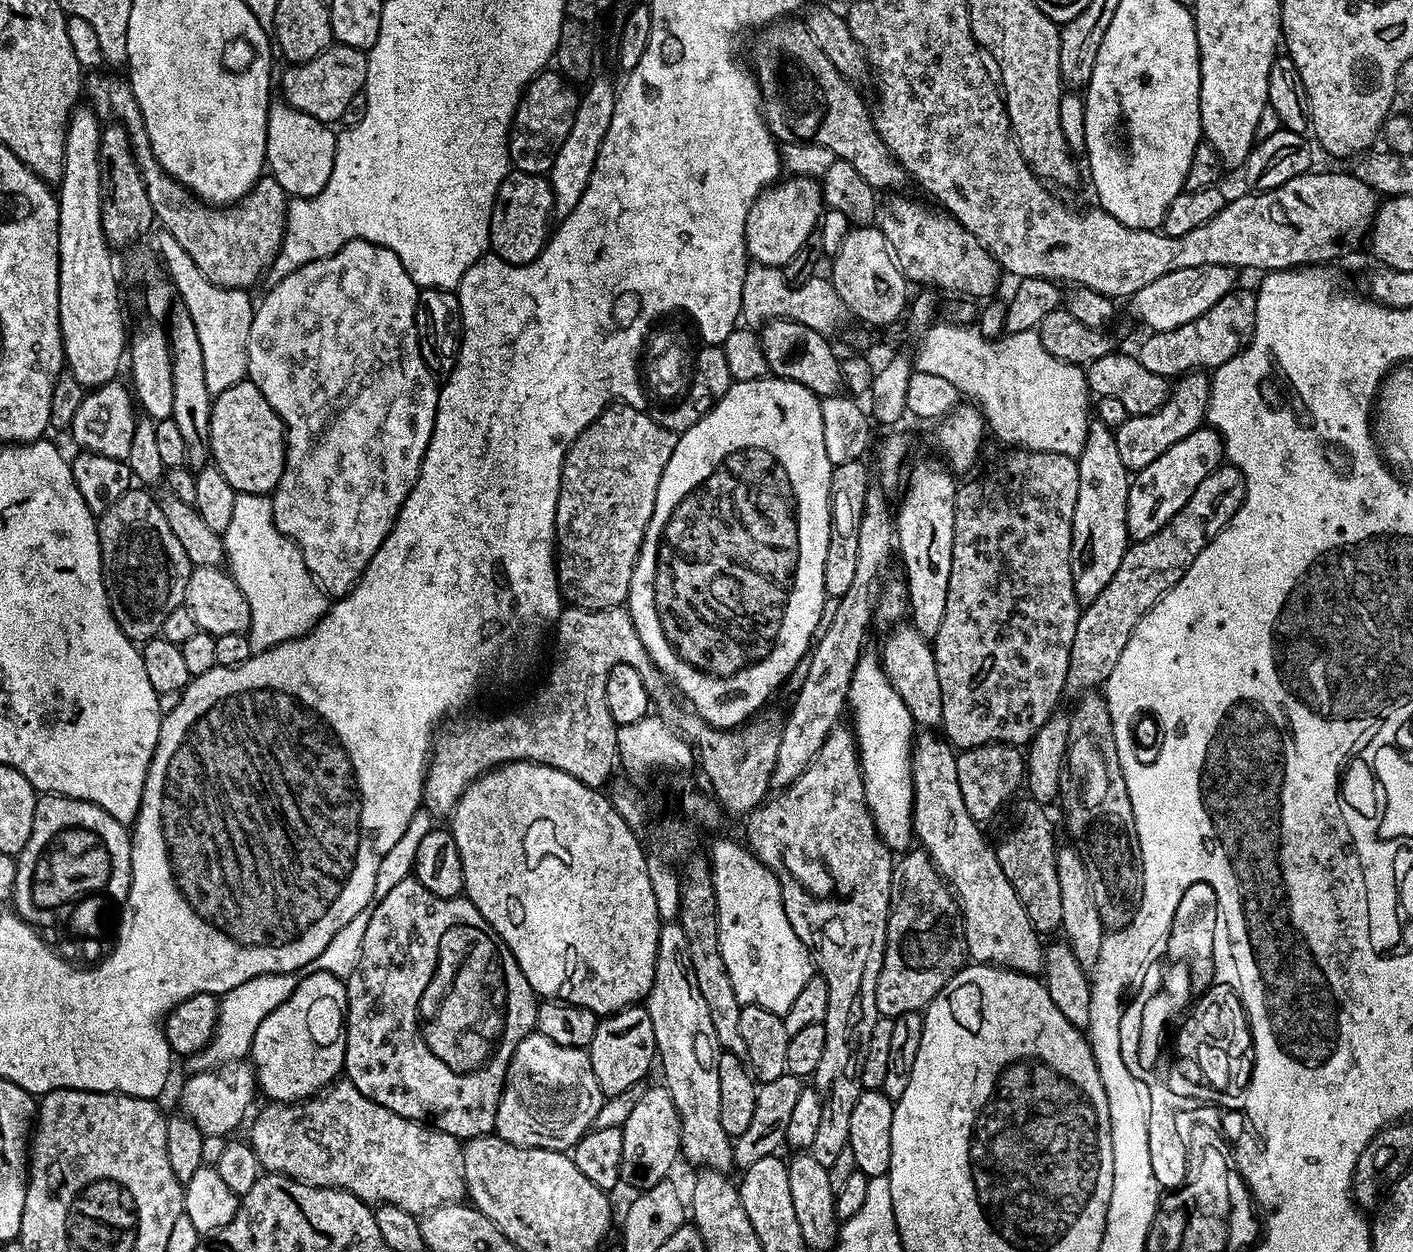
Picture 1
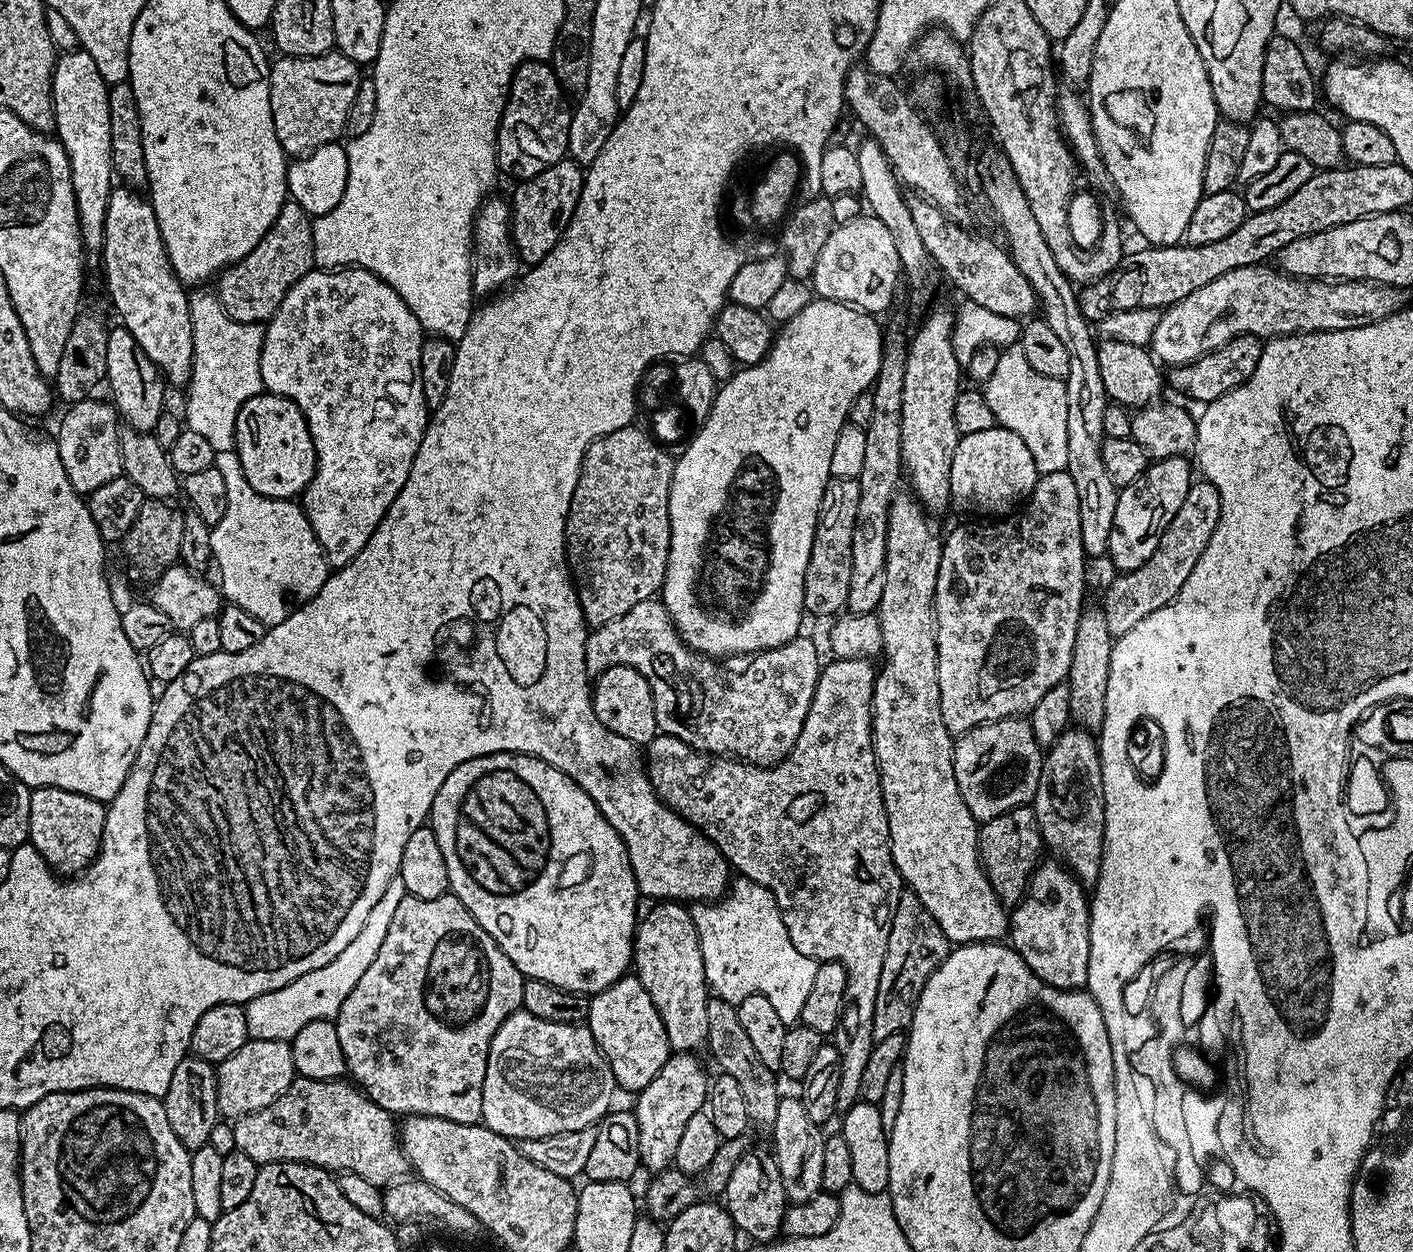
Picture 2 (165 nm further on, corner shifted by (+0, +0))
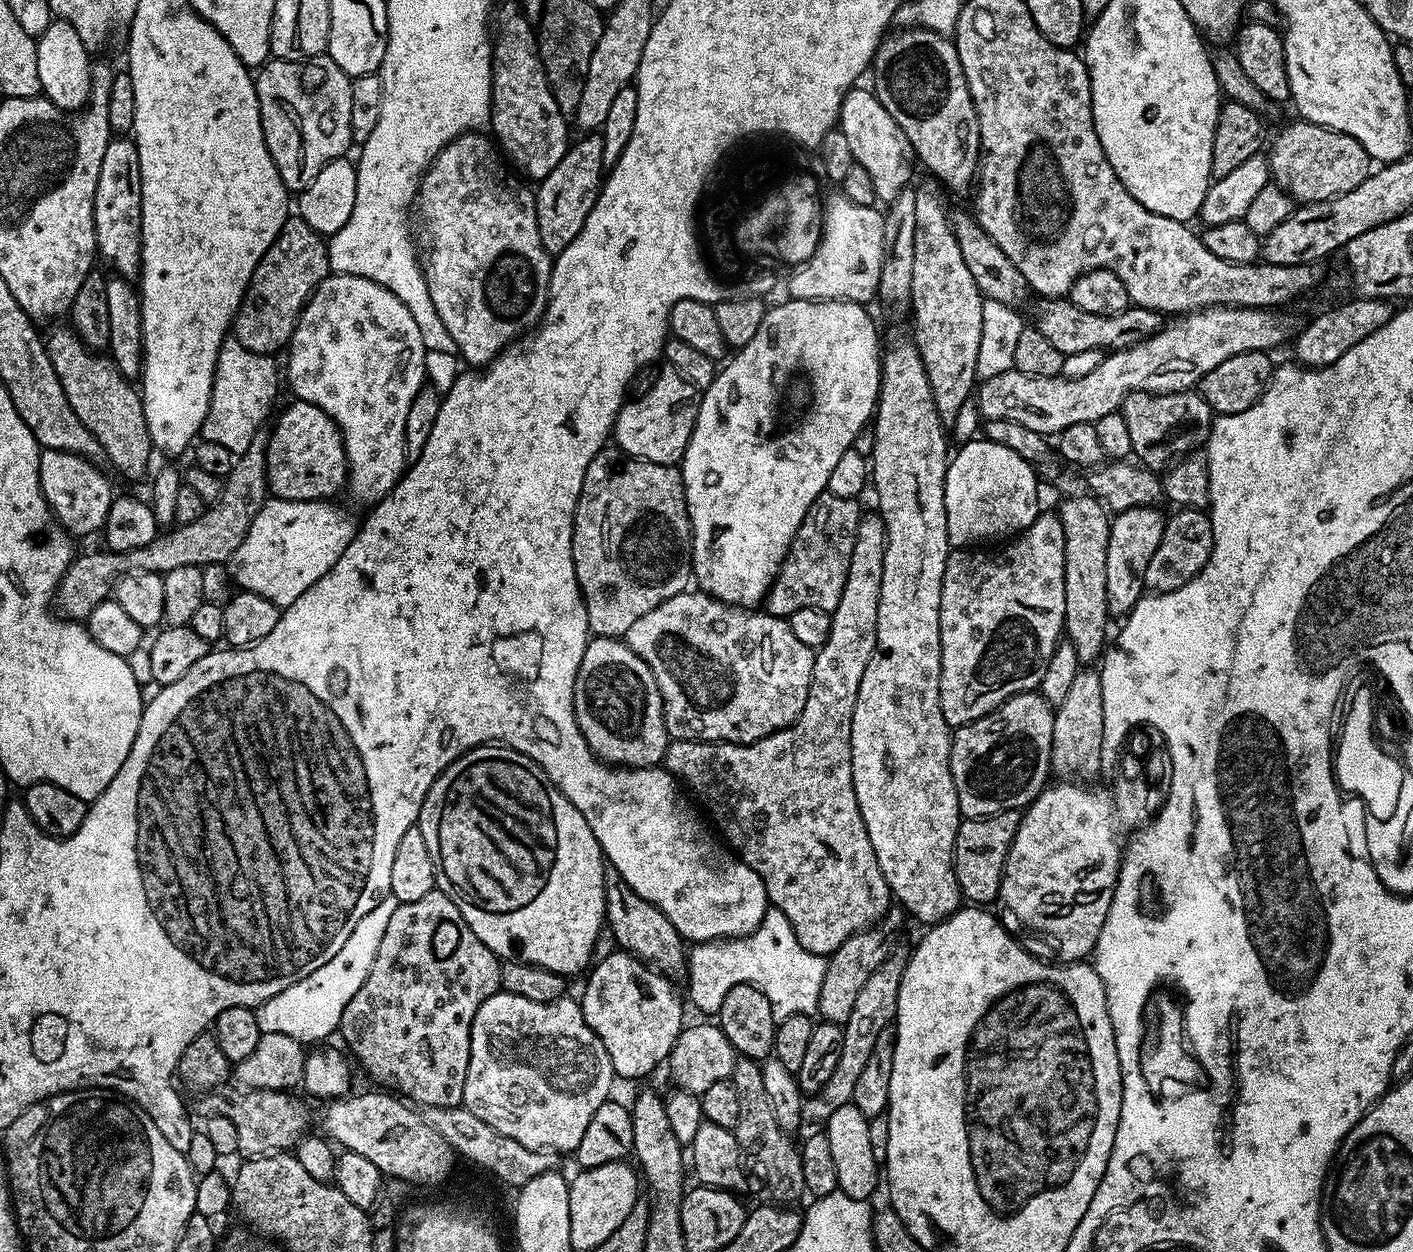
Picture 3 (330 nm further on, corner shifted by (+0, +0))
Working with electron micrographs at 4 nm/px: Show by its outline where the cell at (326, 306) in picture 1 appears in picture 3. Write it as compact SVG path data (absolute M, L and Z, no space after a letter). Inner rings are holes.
M328 275L313 290L308 298L308 303L300 311L300 317L296 319L296 329L292 331L292 339L286 345L286 353L288 352L288 384L292 387L293 392L291 395L295 399L305 400L314 406L318 406L338 426L340 437L344 439L344 449L348 459L346 492L349 492L360 504L376 505L400 481L401 476L406 471L406 457L404 454L406 414L410 411L410 402L414 398L414 394L418 394L418 390L425 387L426 384L424 374L425 351L422 334L418 334L418 325L414 323L414 317L411 316L410 310L406 310L406 306L402 306L402 302L398 302L398 298L394 294L390 294L390 290L386 290L361 276Z

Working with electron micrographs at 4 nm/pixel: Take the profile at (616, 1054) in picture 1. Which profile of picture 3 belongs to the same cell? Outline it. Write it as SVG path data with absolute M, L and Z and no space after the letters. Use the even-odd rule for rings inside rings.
M627 950L615 951L605 960L595 961L594 967L587 973L589 976L584 984L584 997L579 997L578 1003L590 1030L594 1030L602 1046L606 1046L606 1054L610 1054L613 1073L619 1079L621 1076L624 1080L636 1080L639 1076L650 1075L659 1064L661 1067L667 1061L674 1042L685 1027L686 1019L684 1008L672 989L673 981L669 977L657 972Z

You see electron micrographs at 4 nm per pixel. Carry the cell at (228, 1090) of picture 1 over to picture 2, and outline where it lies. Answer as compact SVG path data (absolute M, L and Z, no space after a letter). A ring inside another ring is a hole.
M254 1040L226 1058L216 1068L216 1107L224 1118L239 1118L274 1102L297 1079L292 1045L287 1040Z

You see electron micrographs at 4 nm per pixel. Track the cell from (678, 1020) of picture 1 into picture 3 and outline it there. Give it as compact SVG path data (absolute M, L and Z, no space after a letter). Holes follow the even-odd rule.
M611 870L605 871L604 889L606 928L609 933L612 931L613 938L620 943L617 945L669 978L683 977L686 972L686 941L674 926L674 922L670 922L670 918L666 918L662 910L646 902L646 898L634 894L634 890L626 886L622 874Z

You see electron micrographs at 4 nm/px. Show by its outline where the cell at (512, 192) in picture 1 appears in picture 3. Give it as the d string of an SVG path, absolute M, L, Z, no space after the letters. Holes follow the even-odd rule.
M584 134L581 137L577 144L575 141L569 147L562 162L558 162L558 166L554 166L554 170L550 170L550 174L546 174L546 178L539 181L538 187L535 189L538 234L542 234L542 246L550 254L558 254L562 250L566 250L566 246L570 246L570 242L574 242L574 238L578 238L578 234L598 198L601 183L606 175L606 165L602 158L603 135Z

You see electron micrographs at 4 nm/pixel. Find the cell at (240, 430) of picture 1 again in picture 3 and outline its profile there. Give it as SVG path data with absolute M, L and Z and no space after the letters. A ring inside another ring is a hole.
M293 399L268 432L268 490L277 500L327 500L345 487L348 459L338 426L318 406Z

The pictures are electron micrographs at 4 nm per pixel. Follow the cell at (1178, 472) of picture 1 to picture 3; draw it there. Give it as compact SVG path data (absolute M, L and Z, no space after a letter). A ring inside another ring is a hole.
M1159 507L1151 508L1131 508L1125 512L1115 513L1110 520L1110 542L1106 546L1106 598L1108 599L1109 617L1119 618L1127 617L1132 608L1141 596L1145 595L1144 575L1146 566L1150 566L1150 558L1154 558L1154 550L1162 542L1164 533L1165 513L1160 513Z

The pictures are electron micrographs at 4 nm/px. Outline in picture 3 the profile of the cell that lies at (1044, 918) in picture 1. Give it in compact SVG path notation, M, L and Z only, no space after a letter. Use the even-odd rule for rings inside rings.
M1014 811L961 819L952 851L952 869L960 887L960 895L965 901L976 906L988 906L991 900L993 903L999 897L1004 863L1020 825L1020 817L1021 813Z

